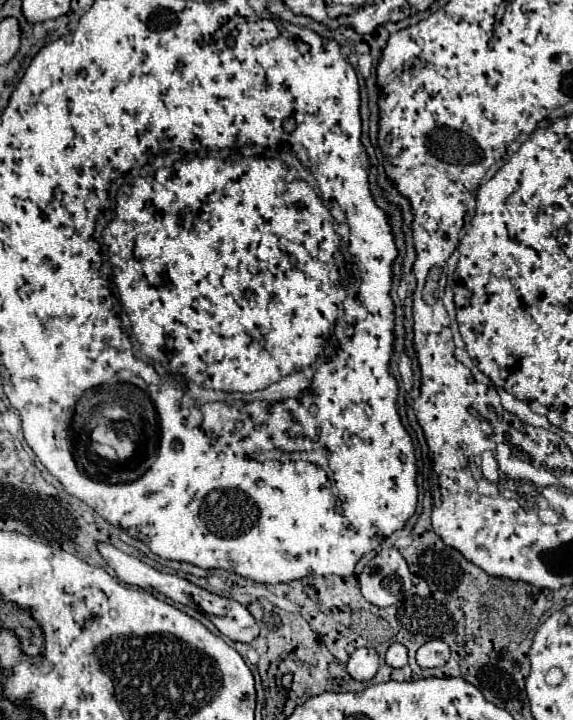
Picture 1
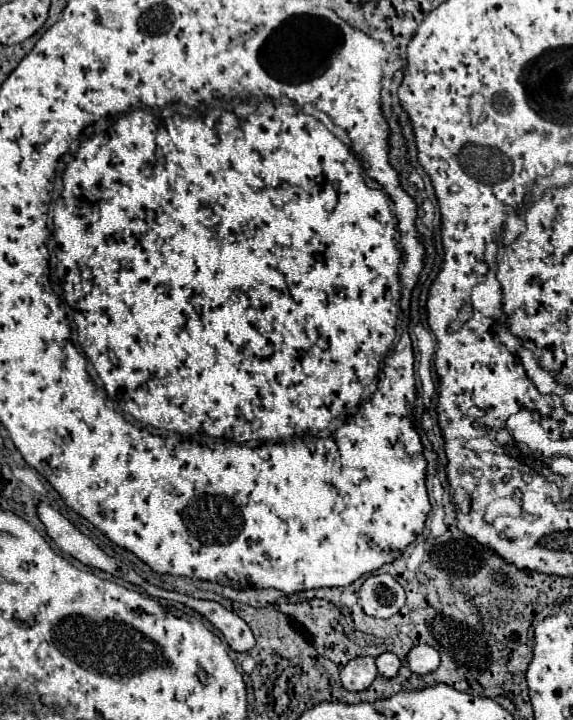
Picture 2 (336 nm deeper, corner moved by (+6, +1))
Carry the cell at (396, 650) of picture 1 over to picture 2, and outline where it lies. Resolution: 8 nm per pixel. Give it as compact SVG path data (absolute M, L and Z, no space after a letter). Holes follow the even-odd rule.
M383 653L383 655L379 655L375 661L377 661L377 671L379 671L379 675L383 675L383 677L387 677L387 679L393 679L393 677L397 675L399 667L401 667L397 655L393 655L393 653Z

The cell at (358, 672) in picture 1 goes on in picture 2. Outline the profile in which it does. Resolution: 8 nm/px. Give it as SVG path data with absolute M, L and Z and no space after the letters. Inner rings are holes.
M373 657L351 659L341 669L341 683L347 691L365 691L377 677L377 667Z

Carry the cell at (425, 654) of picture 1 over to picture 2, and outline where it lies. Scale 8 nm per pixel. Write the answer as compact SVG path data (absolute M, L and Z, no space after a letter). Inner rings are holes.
M417 645L409 651L407 665L417 675L433 673L439 667L439 653L429 645Z

